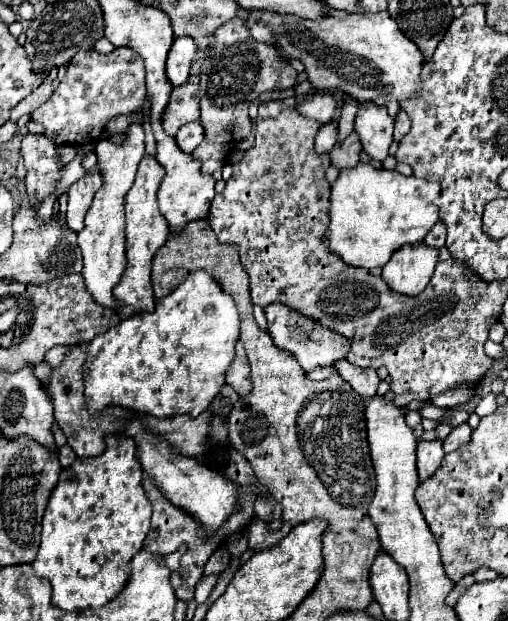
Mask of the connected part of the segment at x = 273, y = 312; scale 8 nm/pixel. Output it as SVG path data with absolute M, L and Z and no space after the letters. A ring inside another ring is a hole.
M270 304L264 308L264 314L268 320L268 334L274 338L274 344L288 350L306 372L314 370L316 366L332 366L336 360L346 358L346 354L350 350L350 344L344 336L336 334L334 330L330 332L320 322L314 322L312 318L300 314L298 310L292 310L290 306Z

